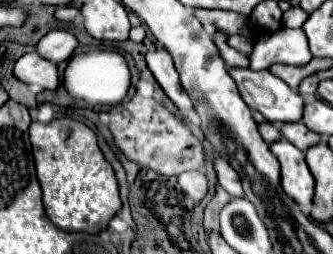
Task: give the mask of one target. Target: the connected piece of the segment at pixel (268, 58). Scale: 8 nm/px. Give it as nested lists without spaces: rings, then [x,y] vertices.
[[[281,26],[279,30],[259,30],[249,56],[253,70],[267,70],[271,64],[307,64],[311,60],[305,32]]]

